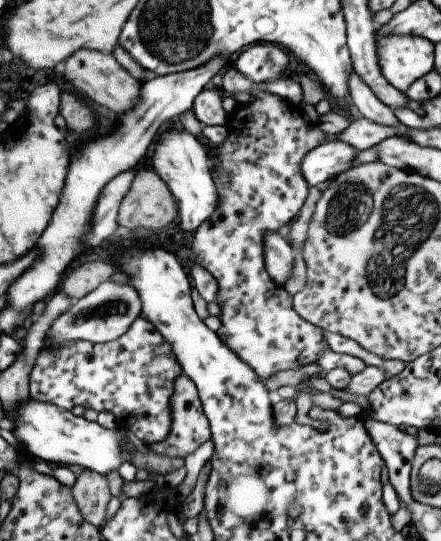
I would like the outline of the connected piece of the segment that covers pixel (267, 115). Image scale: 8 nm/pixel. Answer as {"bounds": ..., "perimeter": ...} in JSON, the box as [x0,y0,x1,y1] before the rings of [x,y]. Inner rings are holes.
{"bounds":[176,91,330,381],"perimeter":[[[252,91],[250,95],[250,101],[237,103],[236,109],[227,113],[228,134],[222,144],[211,151],[211,175],[219,196],[216,210],[195,230],[193,239],[184,244],[184,249],[176,256],[179,260],[186,259],[189,268],[198,261],[214,276],[218,283],[215,302],[221,310],[217,335],[240,360],[254,369],[259,379],[266,381],[281,370],[298,370],[317,362],[330,349],[324,330],[304,320],[294,310],[293,296],[268,274],[263,245],[267,233],[276,233],[297,217],[310,188],[301,169],[303,156],[330,139],[320,130],[318,122],[309,123],[303,117],[298,105],[291,105],[268,91]]]}

